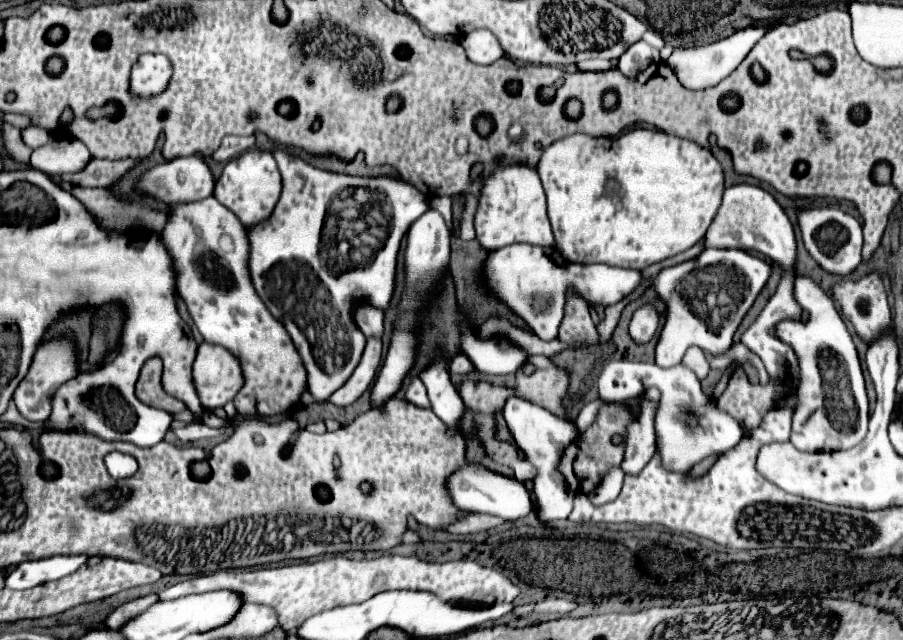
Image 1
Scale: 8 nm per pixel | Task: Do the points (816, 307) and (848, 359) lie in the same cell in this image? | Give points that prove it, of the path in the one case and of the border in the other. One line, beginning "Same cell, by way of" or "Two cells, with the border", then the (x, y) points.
Same cell, by way of (828, 333)

